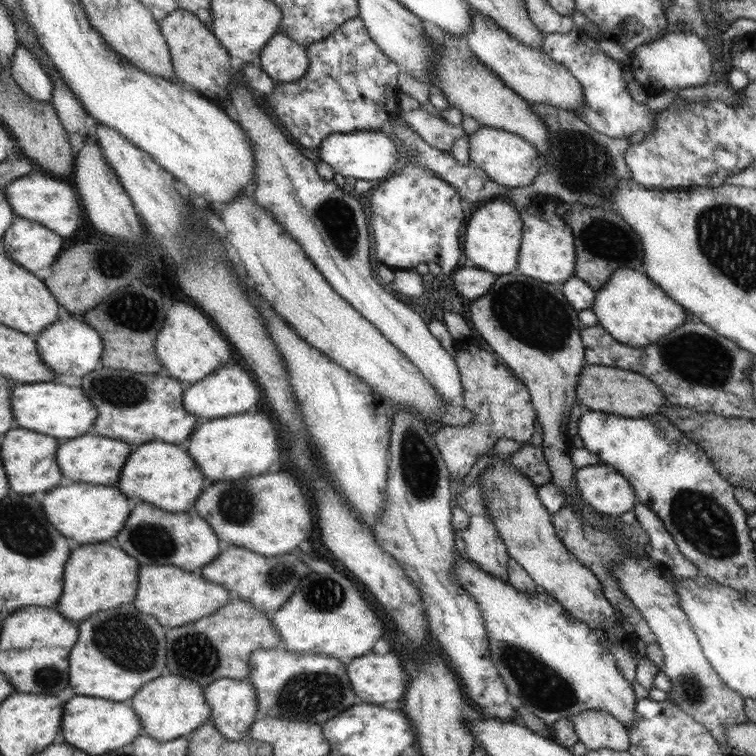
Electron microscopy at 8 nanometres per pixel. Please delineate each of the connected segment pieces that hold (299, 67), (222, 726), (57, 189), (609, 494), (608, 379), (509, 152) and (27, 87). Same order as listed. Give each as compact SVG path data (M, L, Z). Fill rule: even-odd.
M277 32L263 48L258 65L275 81L289 83L300 80L307 74L310 57L304 45Z
M219 679L215 683L204 687L208 706L211 708L211 721L215 727L226 737L226 740L236 742L249 736L251 724L258 716L258 696L252 682L248 679Z
M42 172L30 173L7 184L4 193L7 194L8 204L12 205L12 212L16 216L39 222L60 236L74 234L82 222L82 206L76 198L74 188L58 177Z
M601 462L578 468L575 476L583 499L604 515L619 517L638 502L627 477L610 465Z
M587 363L579 374L575 402L588 411L599 411L624 417L649 417L668 403L655 381L638 372L622 368Z
M482 126L468 138L470 164L480 168L490 180L502 186L518 188L518 186L532 185L534 178L538 176L540 168L544 165L540 153L518 134Z
M17 47L8 71L28 96L39 102L51 100L55 90L51 76L48 76L47 69L27 48Z

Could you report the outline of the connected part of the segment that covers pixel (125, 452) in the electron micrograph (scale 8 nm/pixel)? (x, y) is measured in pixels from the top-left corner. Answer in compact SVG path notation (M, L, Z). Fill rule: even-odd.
M82 435L75 439L60 440L58 448L58 465L64 478L74 482L99 484L100 486L116 486L119 472L127 462L134 446L112 437Z

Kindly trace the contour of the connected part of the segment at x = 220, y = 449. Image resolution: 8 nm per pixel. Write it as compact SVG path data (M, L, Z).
M262 412L228 416L224 420L210 420L191 432L188 449L192 460L199 465L204 478L210 484L220 480L238 480L260 476L270 470L270 466L280 458L282 446L278 442L276 424Z

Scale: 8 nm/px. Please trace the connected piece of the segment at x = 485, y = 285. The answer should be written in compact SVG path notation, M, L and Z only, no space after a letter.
M471 266L458 268L450 277L450 284L455 292L468 298L468 302L484 296L496 282L496 276L490 272Z

